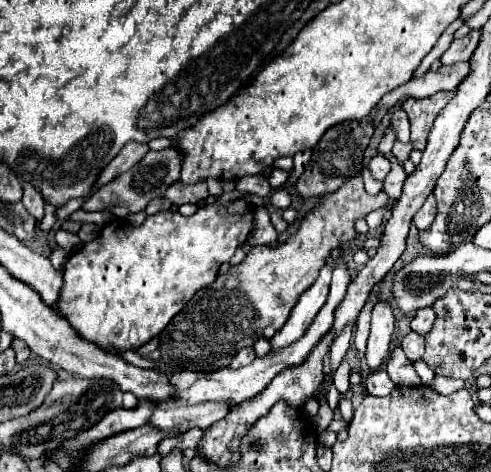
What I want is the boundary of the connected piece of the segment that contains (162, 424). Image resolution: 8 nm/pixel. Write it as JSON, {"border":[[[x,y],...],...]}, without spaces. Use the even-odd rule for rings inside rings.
{"border":[[[228,400],[200,402],[196,406],[180,406],[180,408],[166,408],[166,410],[154,408],[148,424],[158,430],[178,430],[178,432],[186,432],[190,428],[206,430],[214,422],[222,420],[230,408],[232,402]]]}

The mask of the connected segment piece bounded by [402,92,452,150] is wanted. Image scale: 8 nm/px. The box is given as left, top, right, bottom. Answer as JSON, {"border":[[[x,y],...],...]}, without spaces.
{"border":[[[438,92],[434,96],[428,98],[408,98],[408,102],[402,104],[404,112],[410,118],[410,132],[412,132],[412,146],[416,150],[424,150],[426,146],[426,138],[428,132],[436,120],[436,116],[440,114],[440,110],[452,100],[450,92]]]}

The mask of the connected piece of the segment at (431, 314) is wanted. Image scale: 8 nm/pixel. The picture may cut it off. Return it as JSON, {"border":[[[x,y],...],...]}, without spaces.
{"border":[[[428,308],[428,310],[418,310],[416,312],[416,316],[412,318],[412,330],[414,332],[418,332],[418,334],[428,334],[428,330],[432,328],[432,324],[434,324],[434,320],[436,320],[436,312],[432,310],[432,308]]]}

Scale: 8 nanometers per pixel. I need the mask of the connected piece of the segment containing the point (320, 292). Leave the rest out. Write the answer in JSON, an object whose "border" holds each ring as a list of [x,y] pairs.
{"border":[[[324,266],[324,270],[320,270],[318,280],[298,298],[284,328],[278,330],[270,338],[270,354],[294,344],[296,340],[300,340],[304,336],[304,332],[308,330],[308,326],[312,324],[312,320],[316,318],[316,314],[320,312],[320,308],[324,306],[324,302],[328,298],[330,276],[332,276],[332,268]]]}

